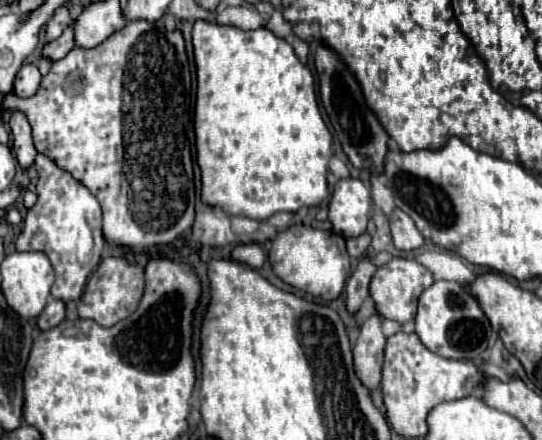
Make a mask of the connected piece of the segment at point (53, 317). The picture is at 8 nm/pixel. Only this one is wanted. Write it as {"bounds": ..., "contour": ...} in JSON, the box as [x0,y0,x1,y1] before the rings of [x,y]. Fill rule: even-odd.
{"bounds":[38,299,66,331],"contour":[[[50,299],[46,309],[38,317],[38,327],[42,331],[52,329],[52,327],[56,327],[64,319],[64,315],[66,315],[66,303],[60,301],[60,299]]]}

